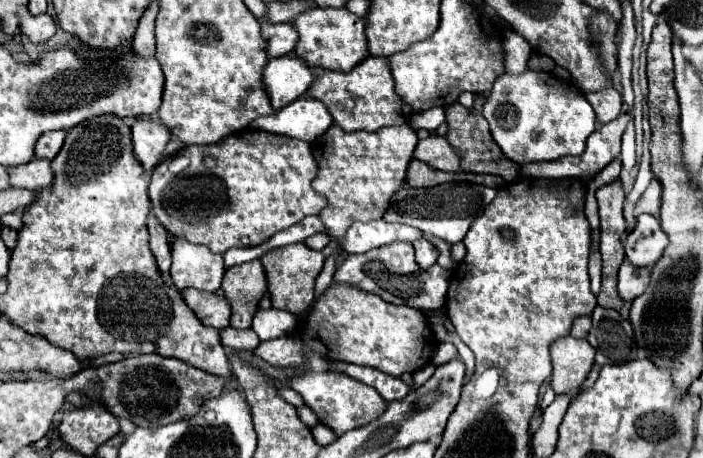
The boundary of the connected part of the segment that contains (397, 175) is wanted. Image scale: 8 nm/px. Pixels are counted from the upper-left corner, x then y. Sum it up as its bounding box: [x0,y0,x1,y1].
[312,126,418,242]

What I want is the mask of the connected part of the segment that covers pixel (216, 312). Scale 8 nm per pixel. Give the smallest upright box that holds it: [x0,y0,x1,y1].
[182,288,232,330]

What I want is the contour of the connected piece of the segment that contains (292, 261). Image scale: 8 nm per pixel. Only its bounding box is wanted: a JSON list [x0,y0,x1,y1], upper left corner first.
[260,242,326,314]

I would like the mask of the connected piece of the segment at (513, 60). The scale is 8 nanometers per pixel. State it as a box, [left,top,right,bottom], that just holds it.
[502,30,532,74]

